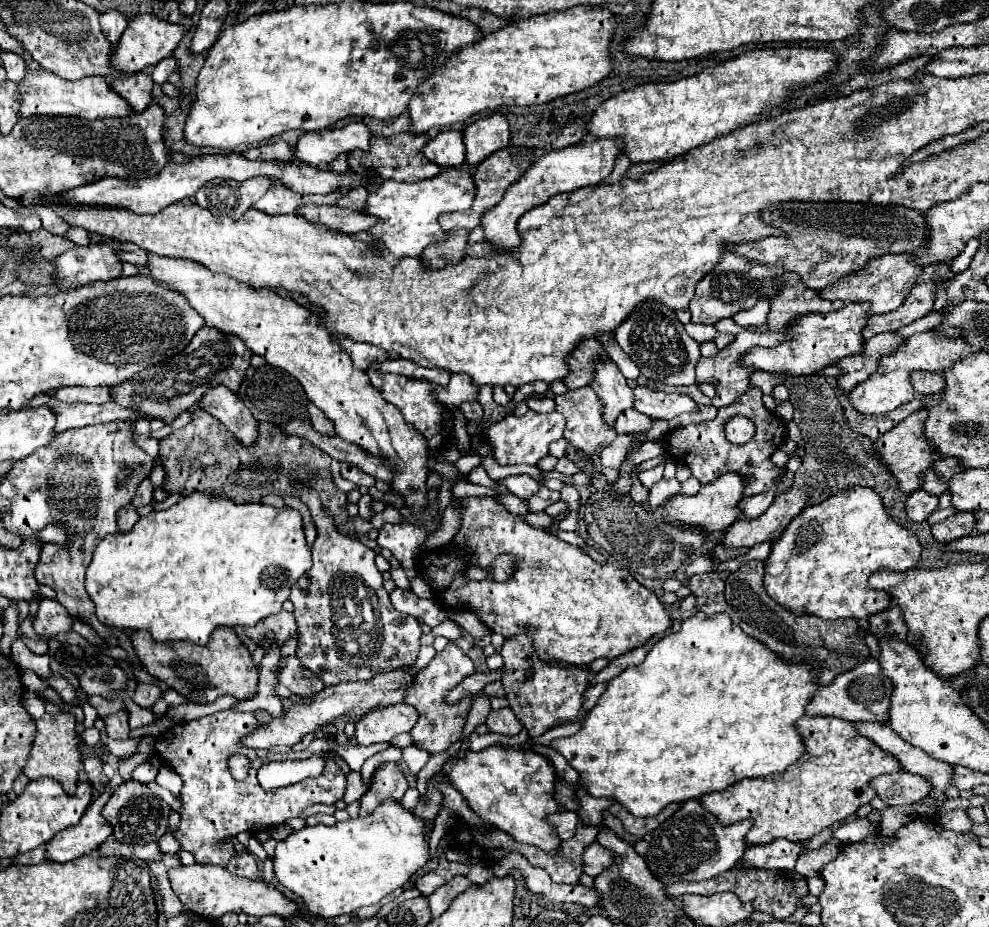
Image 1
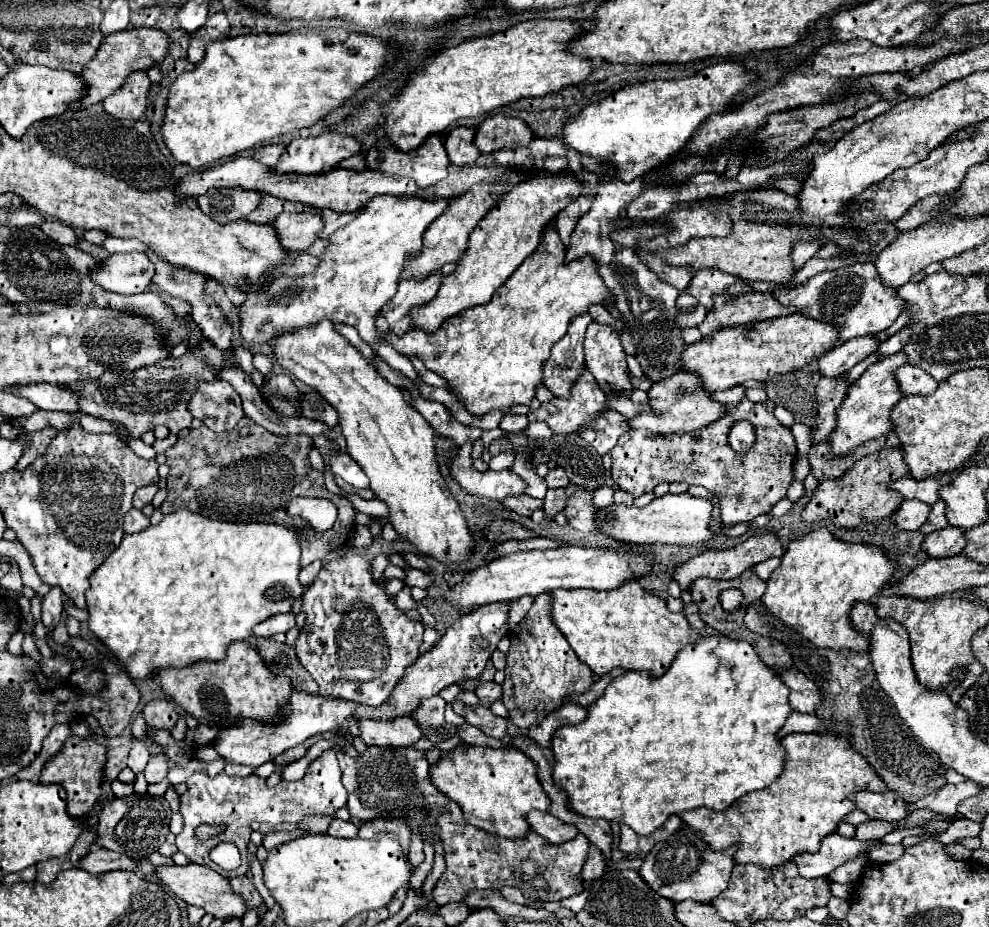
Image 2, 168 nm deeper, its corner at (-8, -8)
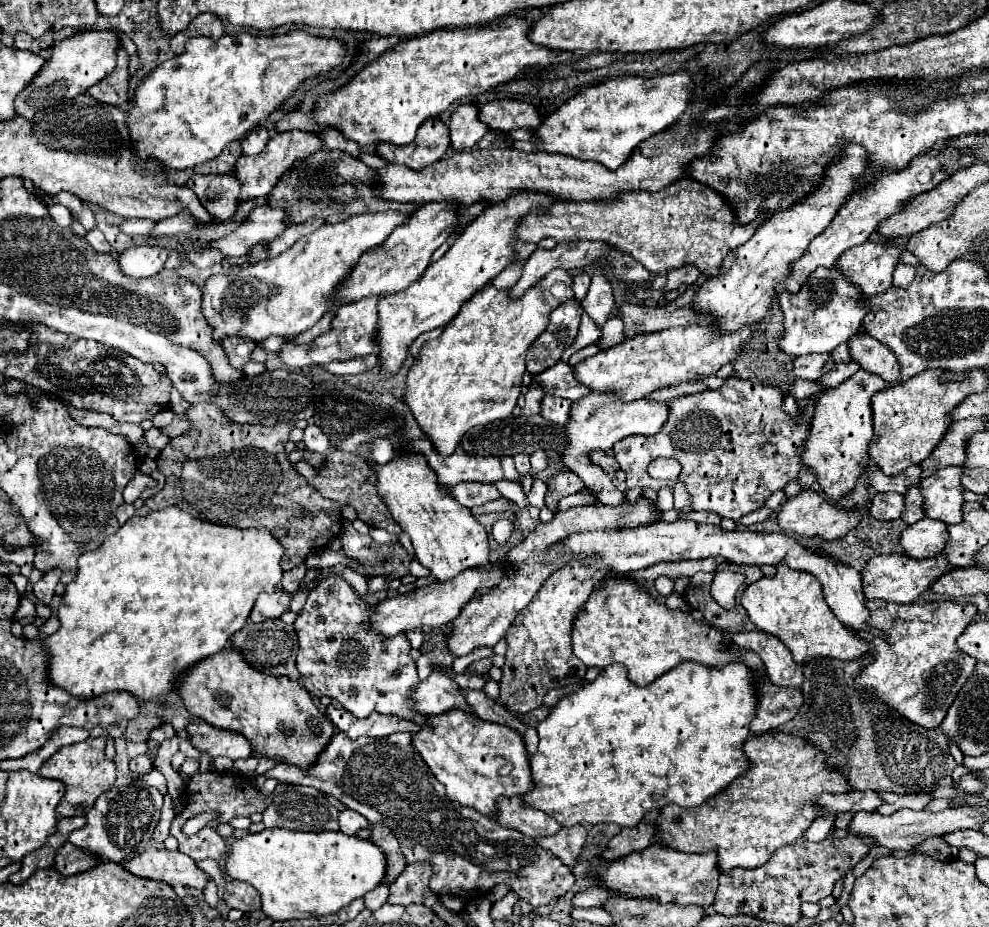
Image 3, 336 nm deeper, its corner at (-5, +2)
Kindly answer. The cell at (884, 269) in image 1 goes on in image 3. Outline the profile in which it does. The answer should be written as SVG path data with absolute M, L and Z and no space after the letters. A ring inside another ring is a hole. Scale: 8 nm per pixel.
M817 268L803 284L801 292L779 294L779 306L783 310L783 336L777 346L783 354L797 358L805 354L831 354L841 342L847 342L859 332L861 322L869 310L863 306L861 292L835 268Z

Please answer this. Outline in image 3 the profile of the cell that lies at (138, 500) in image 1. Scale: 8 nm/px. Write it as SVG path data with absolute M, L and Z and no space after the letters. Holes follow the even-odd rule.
M137 472L137 474L129 480L129 484L125 486L125 502L133 504L145 488L153 488L155 484L157 484L157 482L155 482L151 476Z

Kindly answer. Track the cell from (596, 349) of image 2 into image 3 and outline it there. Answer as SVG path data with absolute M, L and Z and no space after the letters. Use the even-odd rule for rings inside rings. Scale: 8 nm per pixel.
M595 270L591 276L591 286L587 296L583 298L583 310L601 326L613 314L613 290L607 276L601 270Z

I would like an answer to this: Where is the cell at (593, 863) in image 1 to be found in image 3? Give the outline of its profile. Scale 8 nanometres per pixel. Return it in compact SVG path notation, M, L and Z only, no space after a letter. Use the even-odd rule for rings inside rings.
M571 826L571 828L561 828L553 836L537 838L535 842L537 846L551 850L563 864L573 866L577 862L577 856L583 850L585 836L587 836L587 830L583 826Z

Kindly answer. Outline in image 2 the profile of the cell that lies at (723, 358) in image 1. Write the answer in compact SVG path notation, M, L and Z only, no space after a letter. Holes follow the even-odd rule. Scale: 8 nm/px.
M680 372L680 374L674 374L672 378L666 378L666 380L660 380L660 382L654 382L652 388L648 390L650 398L652 398L652 408L660 412L660 416L646 416L646 414L640 414L636 418L630 420L630 426L632 428L644 428L644 430L650 430L654 434L670 434L670 432L692 432L692 430L698 430L714 420L718 420L726 406L712 400L712 392L704 390L704 386L700 384L700 378L696 378L692 372Z

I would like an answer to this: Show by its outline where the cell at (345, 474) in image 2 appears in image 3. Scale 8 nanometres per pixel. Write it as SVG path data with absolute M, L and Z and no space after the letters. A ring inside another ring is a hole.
M311 424L303 430L303 444L311 452L319 452L319 454L333 452L333 448L329 446L329 438L315 424Z

